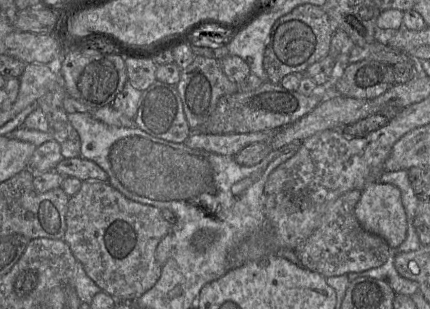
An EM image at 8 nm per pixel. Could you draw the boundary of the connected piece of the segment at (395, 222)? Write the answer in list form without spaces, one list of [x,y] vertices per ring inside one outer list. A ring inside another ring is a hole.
[[[373,182],[361,191],[355,216],[362,228],[383,238],[390,248],[400,246],[407,235],[407,218],[399,188]]]

